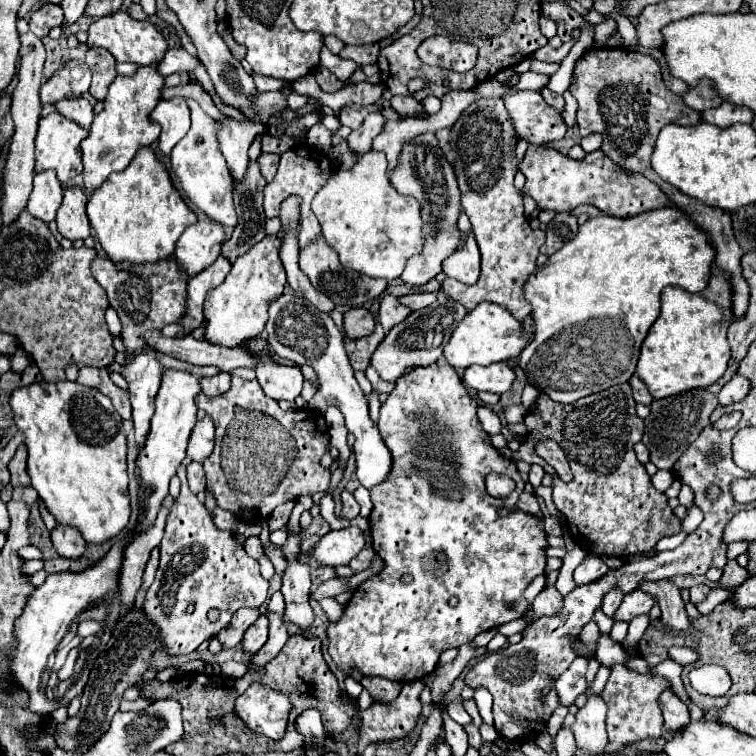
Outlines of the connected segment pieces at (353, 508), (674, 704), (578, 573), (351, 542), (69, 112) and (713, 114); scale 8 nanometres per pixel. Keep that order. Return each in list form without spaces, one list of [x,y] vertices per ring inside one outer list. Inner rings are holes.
[[[342,491],[342,517],[352,519],[358,515],[358,511],[360,511],[360,507],[358,507],[354,495],[348,491]]]
[[[664,691],[660,695],[660,707],[662,707],[662,713],[664,713],[666,733],[680,731],[690,723],[690,713],[688,713],[686,703],[682,703],[672,691]]]
[[[588,555],[586,561],[576,567],[576,571],[574,571],[574,581],[576,581],[578,587],[580,587],[580,585],[588,585],[588,583],[594,583],[594,581],[598,581],[600,577],[604,577],[606,571],[608,571],[608,567],[606,567],[606,563],[604,563],[600,557]]]
[[[358,527],[330,531],[316,543],[312,559],[330,567],[348,565],[364,549],[364,545],[364,533]]]
[[[72,97],[72,99],[58,101],[54,107],[56,107],[64,117],[68,117],[70,121],[76,121],[76,123],[82,125],[84,129],[90,129],[92,119],[94,119],[94,111],[92,111],[92,105],[90,105],[88,99],[84,99],[84,97]]]
[[[724,101],[720,107],[716,109],[708,109],[704,115],[704,121],[712,123],[712,125],[718,125],[718,127],[730,127],[734,123],[752,123],[754,119],[754,113],[746,107],[740,107],[740,105],[732,105],[728,101]]]

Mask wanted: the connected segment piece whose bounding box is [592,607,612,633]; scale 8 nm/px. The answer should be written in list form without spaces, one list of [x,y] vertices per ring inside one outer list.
[[[598,607],[596,611],[594,611],[594,623],[598,625],[598,629],[600,629],[600,633],[610,633],[610,629],[612,629],[612,621],[602,613],[602,609]]]

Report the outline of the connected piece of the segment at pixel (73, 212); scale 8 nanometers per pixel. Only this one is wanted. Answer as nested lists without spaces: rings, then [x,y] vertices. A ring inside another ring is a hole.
[[[68,187],[64,191],[64,201],[58,209],[58,231],[62,237],[76,241],[90,237],[90,221],[86,217],[86,193],[80,187]]]

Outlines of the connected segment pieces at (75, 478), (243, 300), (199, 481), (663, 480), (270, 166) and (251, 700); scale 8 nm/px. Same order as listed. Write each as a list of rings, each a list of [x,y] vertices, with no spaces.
[[[76,381],[32,383],[12,393],[10,405],[14,423],[24,433],[28,447],[28,475],[32,487],[54,519],[62,523],[56,525],[50,535],[58,555],[78,559],[84,555],[86,543],[102,545],[116,537],[128,525],[130,499],[126,435],[120,415],[108,397]]]
[[[282,235],[264,237],[246,255],[232,263],[232,271],[226,275],[224,283],[208,293],[208,303],[204,309],[204,341],[222,347],[240,347],[248,339],[258,337],[268,321],[268,307],[282,295],[286,285],[286,273],[278,257]]]
[[[190,463],[190,465],[186,467],[186,473],[188,473],[188,485],[190,485],[192,493],[204,491],[204,487],[206,487],[206,477],[204,477],[202,463]]]
[[[658,471],[656,475],[650,477],[650,481],[652,481],[652,485],[654,485],[658,491],[664,493],[664,491],[672,485],[672,473],[670,473],[670,471]]]
[[[262,153],[258,157],[258,165],[260,165],[260,171],[262,171],[262,177],[270,183],[276,175],[276,169],[278,169],[278,155],[268,155],[268,153]]]
[[[252,683],[236,699],[234,713],[252,733],[280,741],[288,725],[290,709],[292,703],[286,693],[280,693],[260,683]]]

